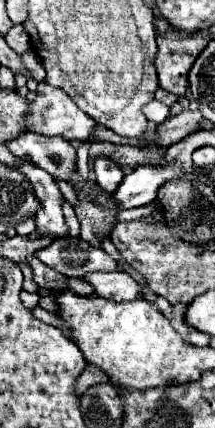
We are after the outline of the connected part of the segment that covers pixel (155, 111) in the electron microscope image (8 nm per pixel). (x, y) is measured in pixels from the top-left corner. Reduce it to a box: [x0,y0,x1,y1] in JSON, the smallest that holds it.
[144,100,168,124]

